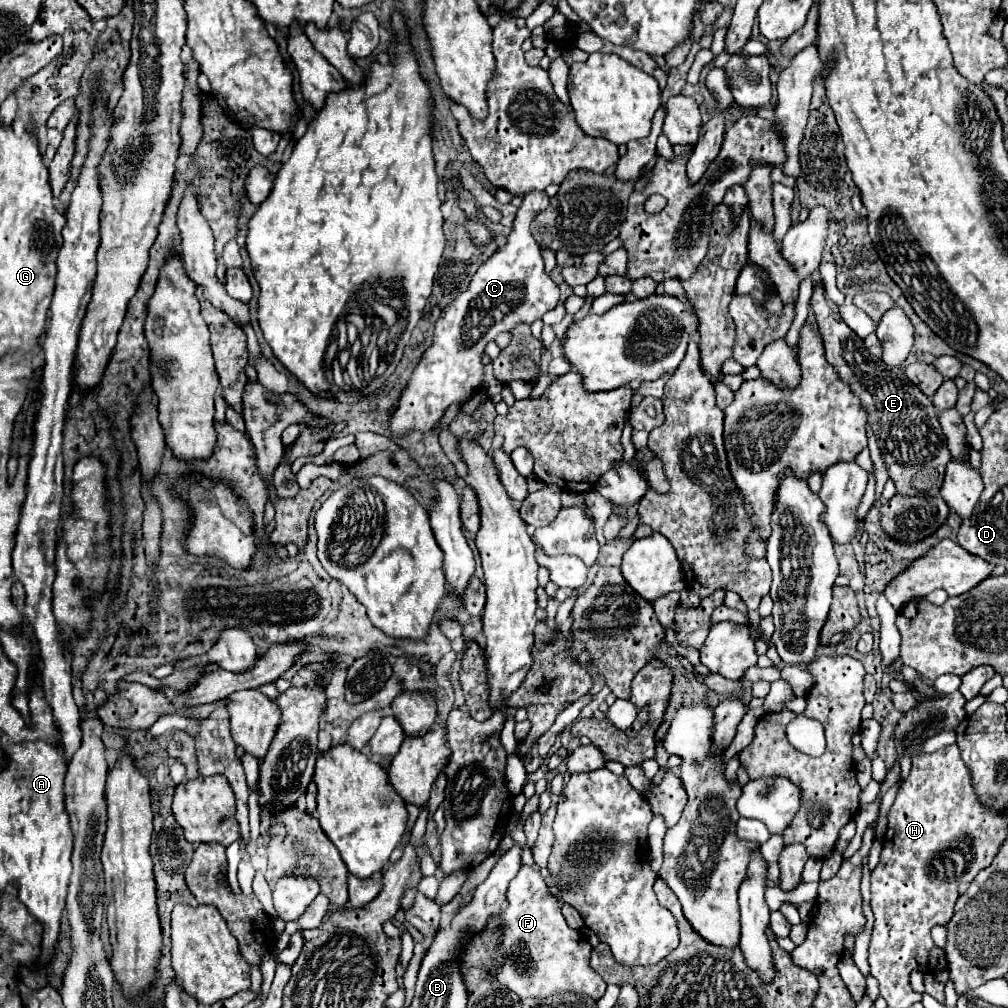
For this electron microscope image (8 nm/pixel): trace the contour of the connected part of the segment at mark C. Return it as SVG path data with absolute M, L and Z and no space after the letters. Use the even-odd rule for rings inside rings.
M533 190L523 198L523 204L515 216L507 244L501 246L485 264L479 266L469 288L449 304L437 324L433 346L423 354L417 370L413 372L407 388L403 390L397 412L391 420L391 430L401 436L409 430L429 432L439 422L449 404L463 400L469 394L481 390L483 364L481 354L499 332L507 332L515 324L531 324L535 318L543 318L559 302L557 284L545 274L543 258L537 242L533 240L529 226L539 212L549 206L545 192Z

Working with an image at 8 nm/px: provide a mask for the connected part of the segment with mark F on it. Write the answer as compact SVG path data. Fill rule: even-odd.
M521 864L517 876L509 882L503 922L503 948L517 946L517 958L507 958L505 964L493 972L495 982L513 990L521 1000L545 1000L559 992L575 992L593 1000L603 996L607 984L589 966L591 944L577 930L567 926L559 902L547 896L543 876L531 866Z

